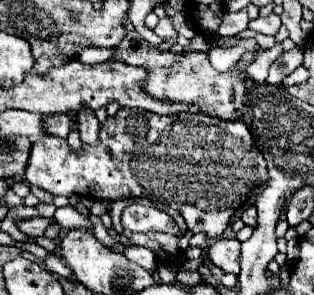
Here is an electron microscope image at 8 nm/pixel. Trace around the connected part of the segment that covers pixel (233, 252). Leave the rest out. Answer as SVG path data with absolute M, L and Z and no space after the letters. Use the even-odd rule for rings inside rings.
M218 240L208 248L208 258L214 266L224 272L238 274L240 266L240 242L238 240Z

